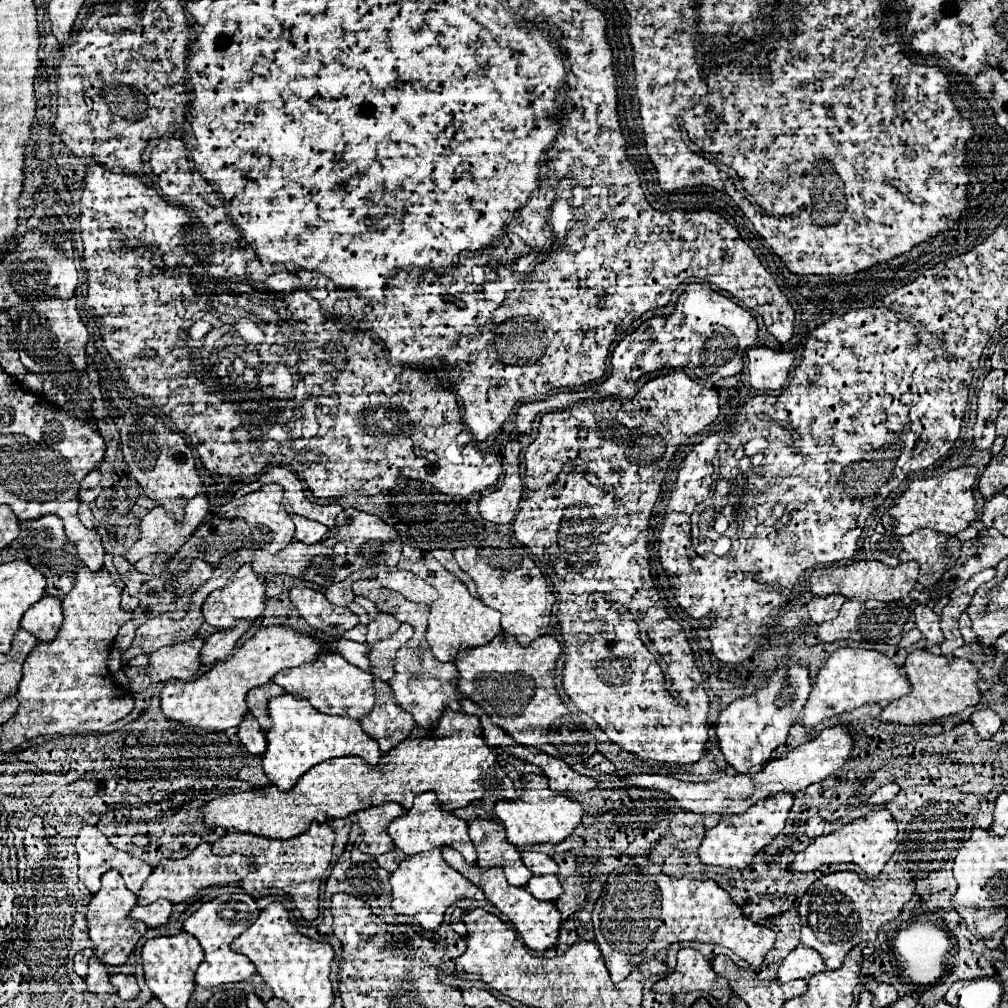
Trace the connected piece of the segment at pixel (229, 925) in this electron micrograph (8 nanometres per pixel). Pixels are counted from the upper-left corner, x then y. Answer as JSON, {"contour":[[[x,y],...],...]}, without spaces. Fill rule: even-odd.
{"contour":[[[221,894],[211,902],[201,904],[201,908],[183,922],[185,932],[193,934],[205,950],[205,960],[201,962],[195,974],[195,980],[199,986],[213,988],[219,984],[243,982],[243,980],[249,980],[251,974],[255,974],[255,964],[243,954],[237,954],[231,950],[231,942],[239,934],[243,934],[243,930],[247,930],[247,926],[255,922],[255,918],[259,918],[259,908],[249,894]]]}

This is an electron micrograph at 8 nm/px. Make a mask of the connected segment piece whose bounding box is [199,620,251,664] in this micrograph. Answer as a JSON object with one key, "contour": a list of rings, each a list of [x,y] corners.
{"contour":[[[239,620],[235,628],[219,630],[215,634],[211,634],[203,644],[203,652],[199,656],[199,662],[201,664],[215,664],[215,662],[229,658],[235,650],[235,642],[247,632],[249,626],[251,626],[251,622]]]}

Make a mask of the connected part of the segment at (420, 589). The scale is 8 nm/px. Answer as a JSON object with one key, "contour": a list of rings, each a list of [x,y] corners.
{"contour":[[[405,570],[383,574],[379,578],[379,584],[383,588],[389,588],[389,590],[395,590],[395,592],[403,594],[411,602],[431,604],[431,602],[435,602],[435,598],[439,598],[439,594],[437,594],[437,590],[433,586],[425,584],[421,578],[417,578],[411,572],[405,572]]]}

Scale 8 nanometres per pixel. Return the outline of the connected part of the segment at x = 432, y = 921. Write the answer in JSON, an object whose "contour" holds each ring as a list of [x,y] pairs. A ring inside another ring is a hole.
{"contour":[[[429,850],[423,854],[409,856],[399,864],[399,868],[391,874],[391,886],[393,886],[393,902],[391,908],[395,914],[409,916],[417,926],[423,930],[437,930],[443,922],[445,910],[453,906],[457,900],[473,898],[473,900],[487,900],[483,890],[471,884],[467,878],[463,878],[457,870],[453,870],[441,856],[441,850]]]}

